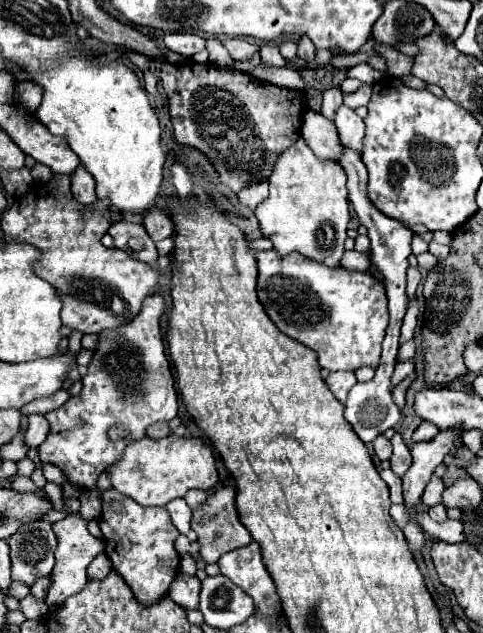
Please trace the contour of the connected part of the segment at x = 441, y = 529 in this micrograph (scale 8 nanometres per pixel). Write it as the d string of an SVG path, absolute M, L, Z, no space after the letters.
M425 509L417 511L417 521L419 521L419 527L425 533L429 533L433 539L443 539L443 541L449 541L449 543L463 543L467 539L461 521L447 519L443 523L437 523L427 515Z

